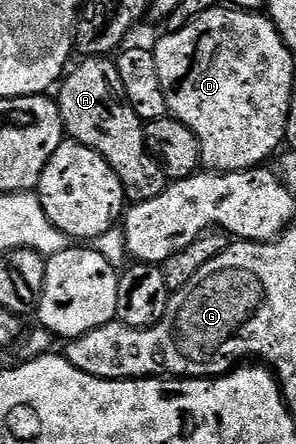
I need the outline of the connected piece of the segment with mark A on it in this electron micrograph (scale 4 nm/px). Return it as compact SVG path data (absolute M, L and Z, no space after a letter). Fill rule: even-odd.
M89 56L82 62L85 62L82 66L74 65L64 75L59 86L59 105L66 135L72 141L81 142L87 148L99 152L107 164L111 164L130 203L155 200L155 196L165 191L167 179L146 147L145 123L125 98L116 61L105 56Z

